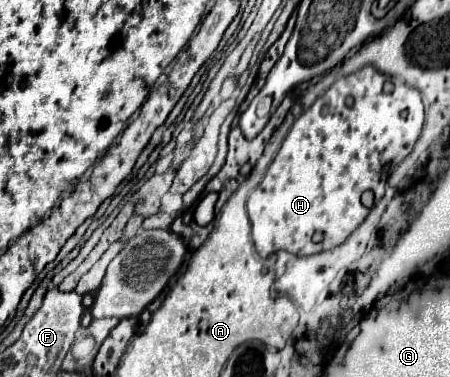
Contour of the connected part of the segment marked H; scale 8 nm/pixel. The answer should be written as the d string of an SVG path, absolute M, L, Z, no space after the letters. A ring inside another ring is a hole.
M363 67L363 69L359 69L357 73L351 73L351 75L347 75L347 77L339 77L339 79L327 89L327 93L321 95L321 97L319 97L307 111L303 111L303 115L293 123L293 127L291 127L287 139L283 141L283 145L281 145L281 149L279 149L279 153L277 153L277 157L275 157L275 161L269 165L267 175L263 177L261 185L251 193L251 197L249 197L249 201L247 201L247 211L249 211L251 225L253 225L253 241L255 241L257 253L259 253L263 259L269 257L271 253L277 253L277 251L287 251L287 253L293 253L293 255L313 255L313 253L319 253L319 251L333 249L333 247L341 245L341 243L363 223L363 219L365 219L367 213L369 213L369 209L361 205L361 193L363 193L363 191L373 191L373 193L375 193L375 199L381 199L381 197L383 197L383 193L385 193L385 181L383 181L381 173L383 173L385 165L391 163L391 167L393 167L393 165L397 165L399 161L403 161L403 159L411 153L413 145L417 143L417 139L419 139L419 135L421 135L421 127L423 127L423 101L421 101L421 93L419 93L415 87L405 85L401 79L391 79L391 77L383 75L383 73L379 73L375 67ZM385 81L391 81L391 83L393 83L393 91L391 91L391 93L385 93L385 91L383 91ZM315 231L323 231L323 233L325 233L325 241L323 241L323 243L313 243L313 241L311 241L311 237L313 237Z

